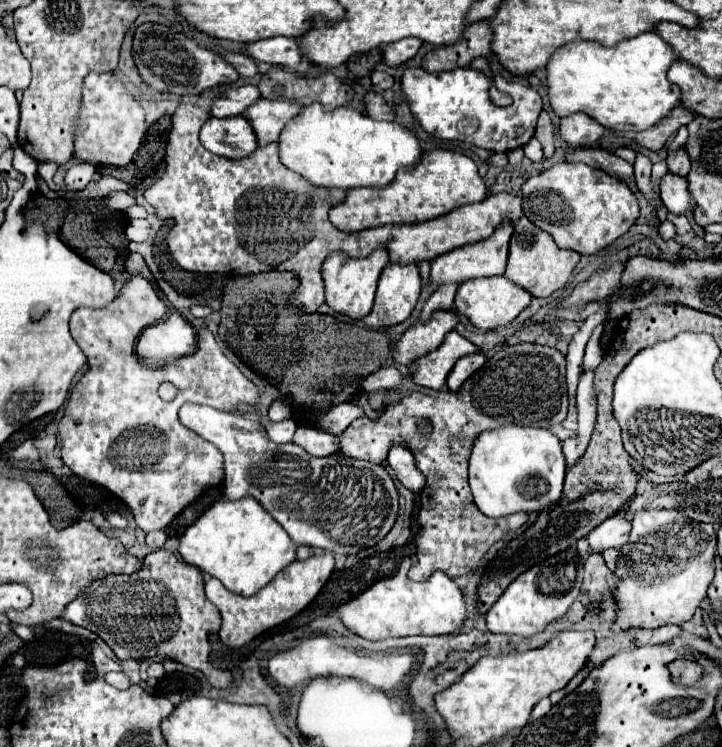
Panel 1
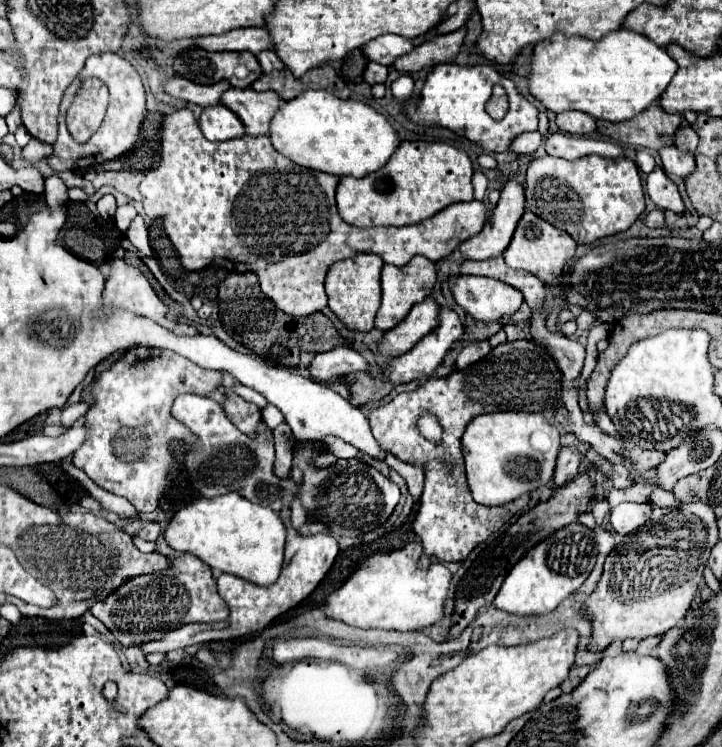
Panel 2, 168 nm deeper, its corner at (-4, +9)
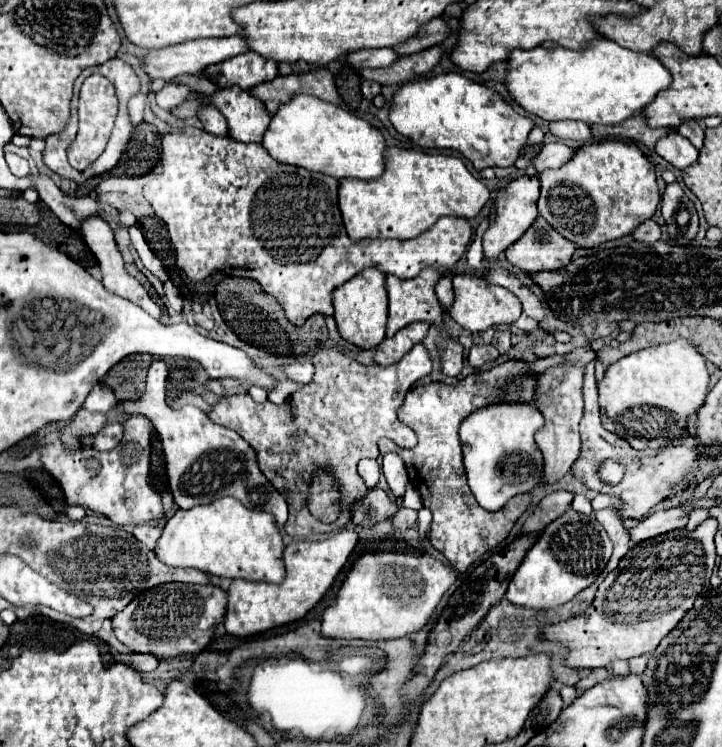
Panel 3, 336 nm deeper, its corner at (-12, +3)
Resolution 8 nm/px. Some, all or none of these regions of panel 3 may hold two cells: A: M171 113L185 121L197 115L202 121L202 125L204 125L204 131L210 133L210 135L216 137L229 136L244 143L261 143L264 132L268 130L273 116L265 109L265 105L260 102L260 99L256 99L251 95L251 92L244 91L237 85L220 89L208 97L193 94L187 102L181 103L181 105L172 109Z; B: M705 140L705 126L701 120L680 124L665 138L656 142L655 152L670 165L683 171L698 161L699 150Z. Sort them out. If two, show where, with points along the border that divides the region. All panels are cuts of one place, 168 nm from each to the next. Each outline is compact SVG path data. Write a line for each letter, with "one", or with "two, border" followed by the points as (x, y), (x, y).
A: two, border (197, 114), (197, 111), (205, 103), (213, 105), (225, 118), (229, 135)
B: two, border (675, 129), (686, 138), (698, 150)

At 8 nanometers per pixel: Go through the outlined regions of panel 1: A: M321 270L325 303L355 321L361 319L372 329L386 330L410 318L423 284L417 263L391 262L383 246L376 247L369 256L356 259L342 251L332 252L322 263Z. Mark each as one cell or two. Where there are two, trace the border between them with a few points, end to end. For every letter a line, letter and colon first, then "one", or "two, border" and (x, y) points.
A: two, border (391, 262), (381, 270), (371, 309), (361, 319)

